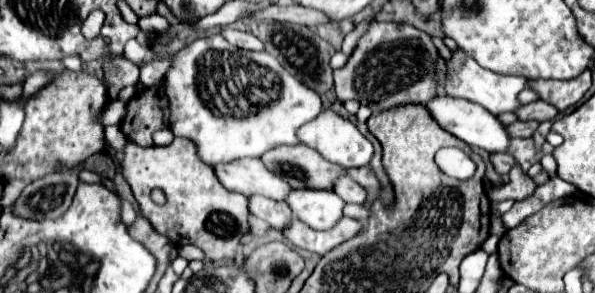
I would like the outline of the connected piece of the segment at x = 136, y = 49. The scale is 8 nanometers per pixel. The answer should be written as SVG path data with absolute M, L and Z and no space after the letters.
M130 39L130 41L126 43L124 57L130 59L130 61L134 61L134 63L148 63L148 61L152 61L152 59L160 59L160 55L154 55L152 49L138 45L136 39Z

